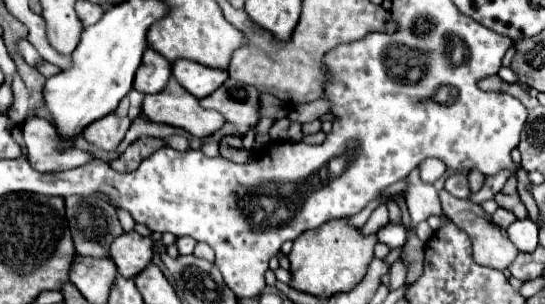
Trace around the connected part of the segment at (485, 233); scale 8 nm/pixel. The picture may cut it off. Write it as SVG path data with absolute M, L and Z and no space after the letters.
M440 191L440 201L442 201L442 209L444 213L448 215L448 219L452 223L456 223L462 231L468 233L468 237L472 239L472 249L474 249L474 261L478 265L484 265L484 267L492 267L492 269L508 269L508 265L514 261L518 249L514 249L514 245L510 243L508 235L492 223L490 215L476 203L472 203L470 199L458 199L458 197L452 197L448 191Z

